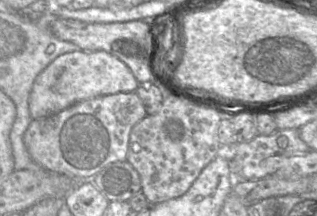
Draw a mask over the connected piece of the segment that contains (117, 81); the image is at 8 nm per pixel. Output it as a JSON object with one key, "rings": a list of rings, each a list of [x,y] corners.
{"rings":[[[77,49],[54,59],[35,79],[29,98],[32,119],[56,114],[81,101],[116,94],[135,92],[140,83],[130,68],[106,51]]]}

